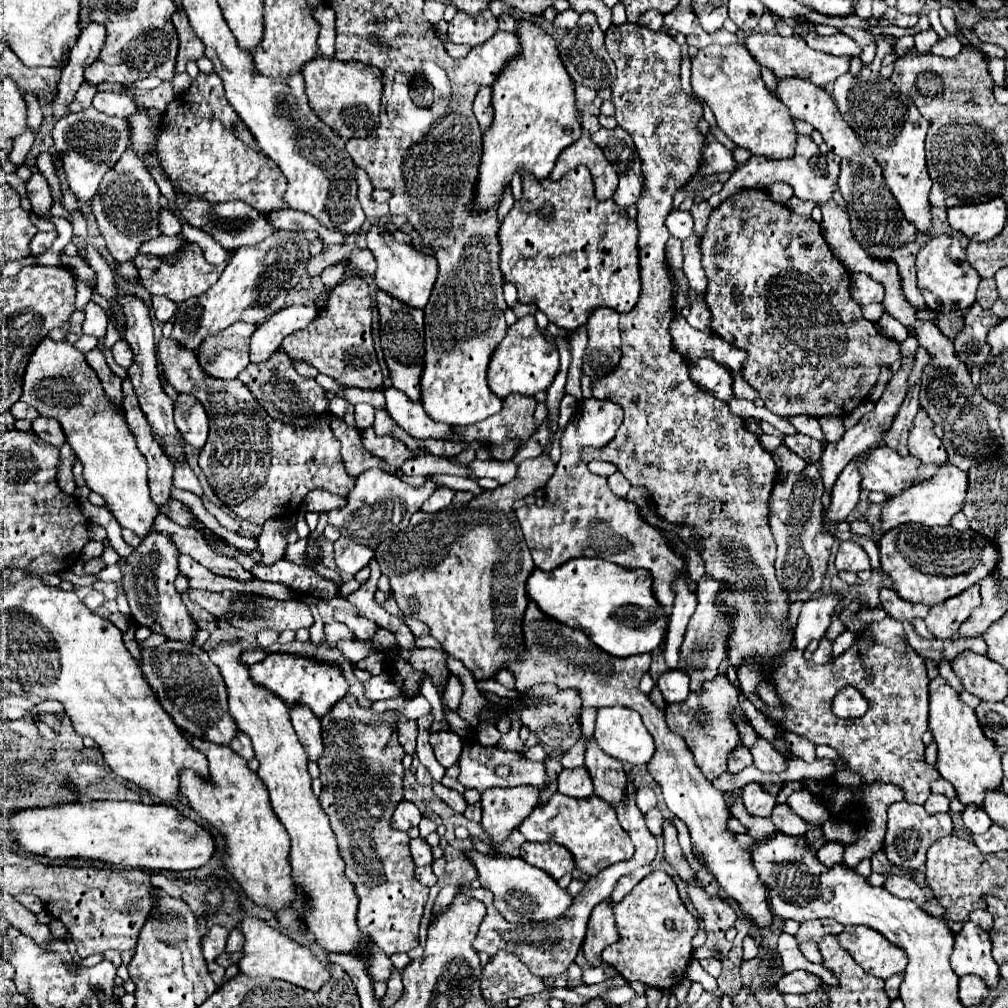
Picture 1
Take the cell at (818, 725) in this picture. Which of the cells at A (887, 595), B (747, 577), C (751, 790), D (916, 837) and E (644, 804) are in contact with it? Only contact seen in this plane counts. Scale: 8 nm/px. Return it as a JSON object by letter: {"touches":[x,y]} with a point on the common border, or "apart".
{"A":{"touches":[895,618]},"B":{"touches":[763,659]},"C":"apart","D":{"touches":[912,803]},"E":"apart"}

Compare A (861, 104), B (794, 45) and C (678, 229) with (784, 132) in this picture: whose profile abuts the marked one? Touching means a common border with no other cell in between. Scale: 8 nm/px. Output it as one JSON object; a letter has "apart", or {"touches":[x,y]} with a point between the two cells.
{"A":"apart","B":{"touches":[752,55]},"C":"apart"}

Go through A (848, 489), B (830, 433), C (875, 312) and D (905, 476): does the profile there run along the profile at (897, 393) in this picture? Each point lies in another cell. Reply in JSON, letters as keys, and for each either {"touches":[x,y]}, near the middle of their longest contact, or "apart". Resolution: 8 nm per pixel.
{"A":{"touches":[840,473]},"B":{"touches":[840,439]},"C":"apart","D":{"touches":[869,449]}}

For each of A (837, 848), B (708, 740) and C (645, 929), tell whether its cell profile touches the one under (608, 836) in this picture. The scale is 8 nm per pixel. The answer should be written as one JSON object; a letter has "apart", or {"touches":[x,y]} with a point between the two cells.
{"A":"apart","B":"apart","C":"apart"}

